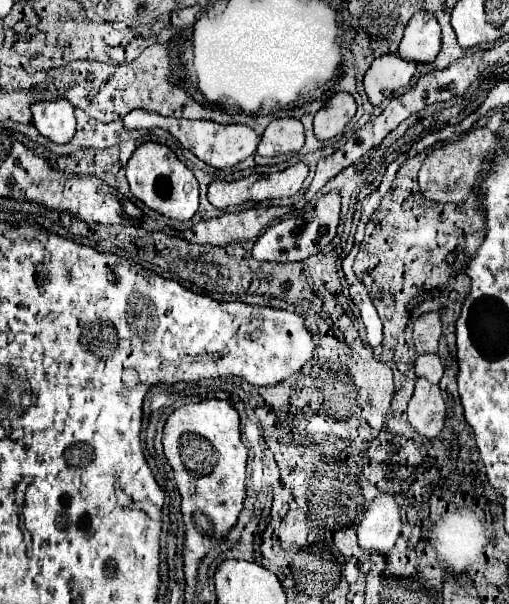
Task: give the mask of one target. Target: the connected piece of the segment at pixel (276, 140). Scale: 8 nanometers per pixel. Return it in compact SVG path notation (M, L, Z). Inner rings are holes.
M298 118L272 120L258 144L260 156L278 156L286 152L298 152L304 144L304 128Z

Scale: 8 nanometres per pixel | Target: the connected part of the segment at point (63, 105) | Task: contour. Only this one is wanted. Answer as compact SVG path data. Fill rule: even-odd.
M42 100L32 104L32 124L54 144L66 144L76 132L74 106L68 100Z

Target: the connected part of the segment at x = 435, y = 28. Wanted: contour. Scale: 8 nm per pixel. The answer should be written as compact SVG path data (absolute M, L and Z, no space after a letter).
M416 12L402 36L398 54L404 60L416 62L434 62L440 52L440 24L430 12Z

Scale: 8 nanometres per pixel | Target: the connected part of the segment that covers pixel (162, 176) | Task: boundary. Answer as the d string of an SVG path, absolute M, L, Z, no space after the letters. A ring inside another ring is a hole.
M146 142L136 148L126 166L126 176L134 198L142 200L148 208L174 220L190 220L198 210L198 182L194 174L176 158L176 154L162 144Z

